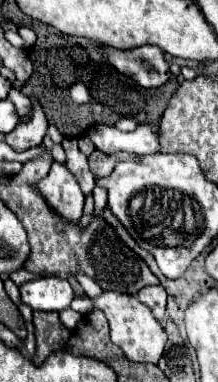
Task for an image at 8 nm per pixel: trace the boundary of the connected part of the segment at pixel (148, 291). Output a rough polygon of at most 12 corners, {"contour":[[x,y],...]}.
{"contour":[[161,284],[141,288],[137,298],[159,322],[165,316],[167,292]]}

